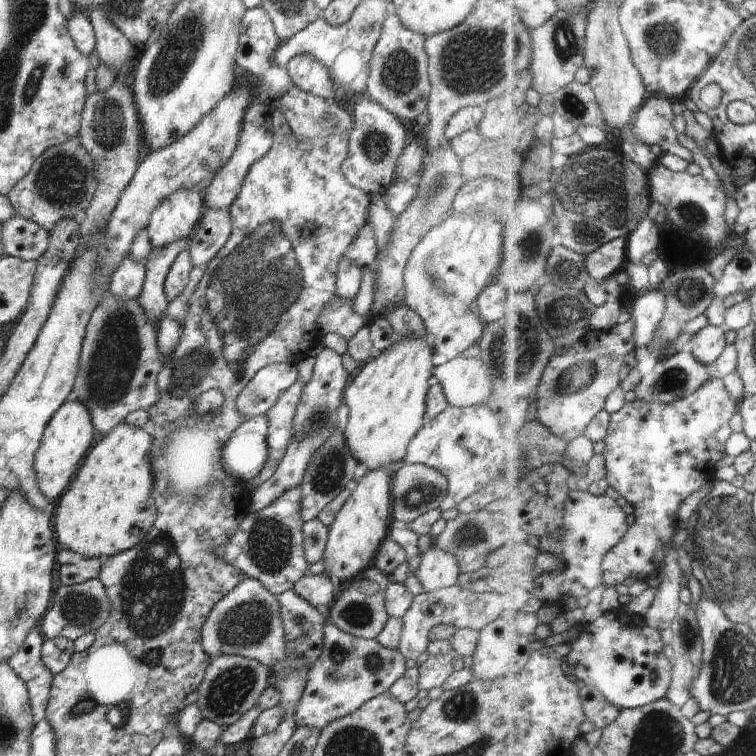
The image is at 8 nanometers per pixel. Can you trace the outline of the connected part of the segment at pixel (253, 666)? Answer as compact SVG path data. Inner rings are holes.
M239 655L214 657L206 668L204 680L200 682L198 700L195 704L200 708L203 719L220 727L231 726L240 720L244 712L255 707L258 696L270 685L270 676L270 670L258 660Z

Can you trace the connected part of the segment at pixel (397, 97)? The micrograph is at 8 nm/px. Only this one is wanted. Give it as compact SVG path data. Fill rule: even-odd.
M389 13L382 33L370 58L365 93L369 98L400 120L414 120L426 111L431 83L428 58L424 50L425 37L406 28L400 18Z

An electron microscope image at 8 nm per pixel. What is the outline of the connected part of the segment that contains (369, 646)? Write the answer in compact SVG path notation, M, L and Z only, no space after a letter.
M327 623L322 654L308 672L308 680L294 712L297 727L322 729L336 718L355 712L376 696L385 694L404 676L407 661L400 650L389 650L375 639L355 638Z

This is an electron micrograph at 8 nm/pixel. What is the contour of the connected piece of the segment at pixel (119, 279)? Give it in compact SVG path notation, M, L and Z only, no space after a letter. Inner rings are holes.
M131 255L120 260L118 268L112 272L108 293L120 300L134 300L142 293L145 282L145 263L136 262Z

